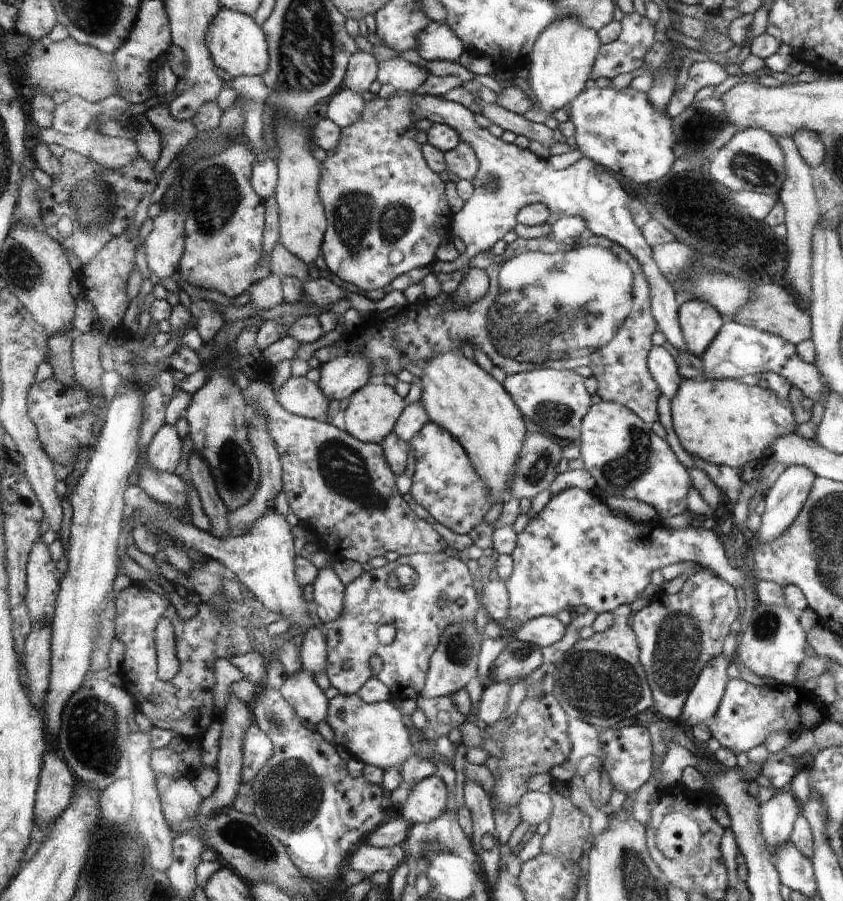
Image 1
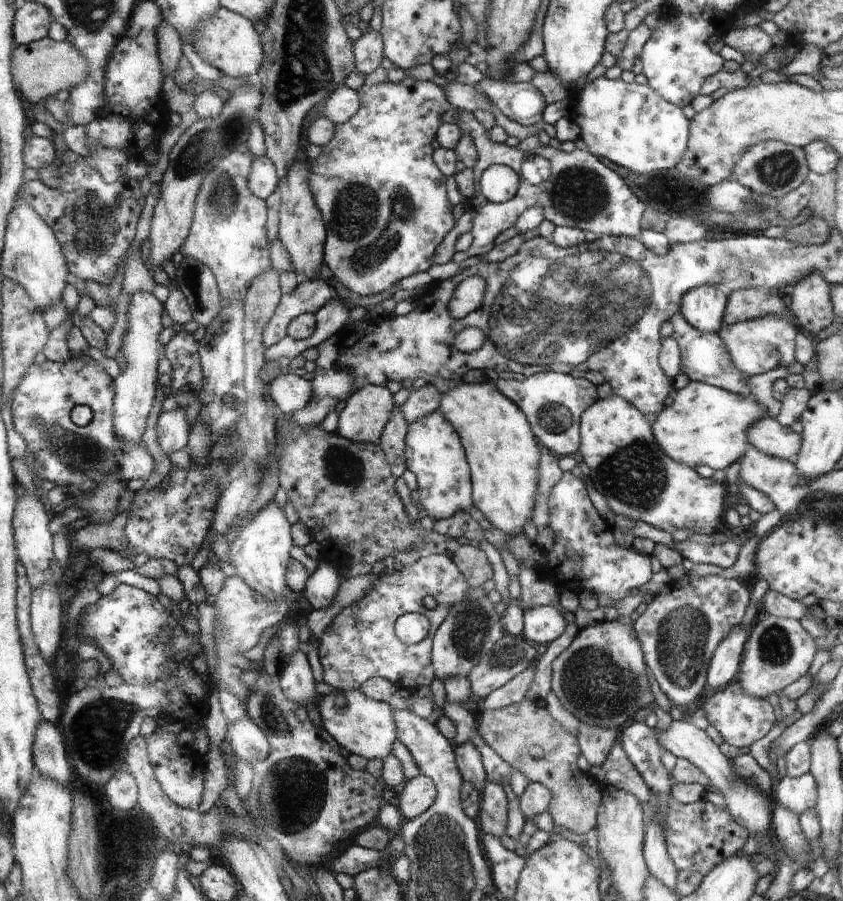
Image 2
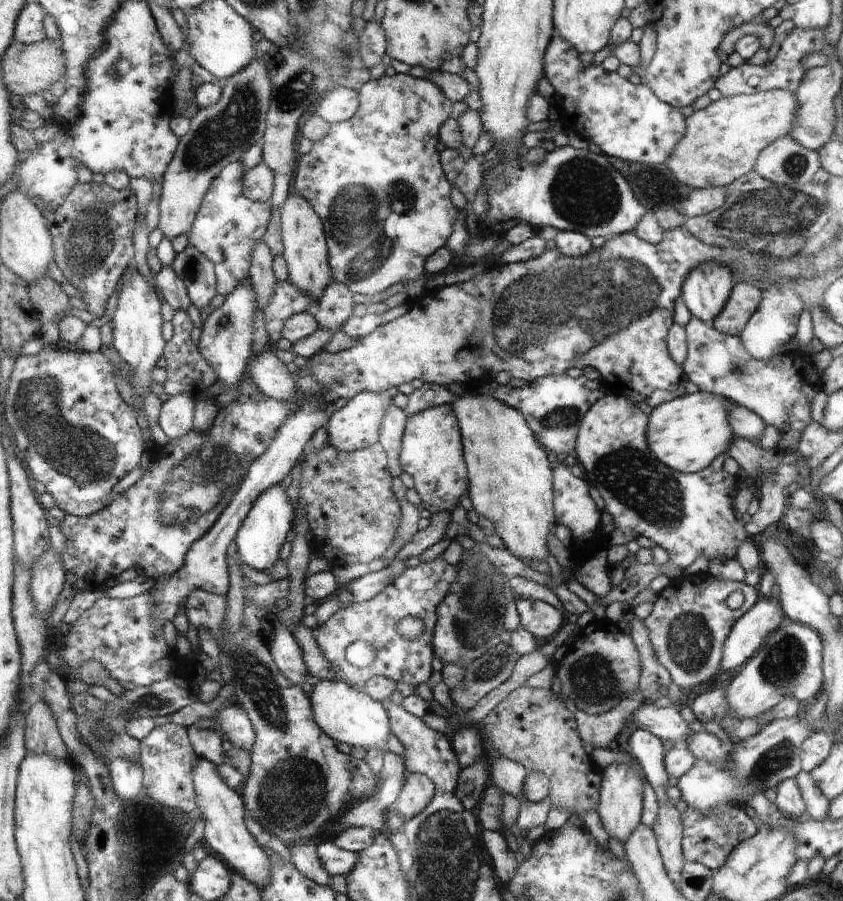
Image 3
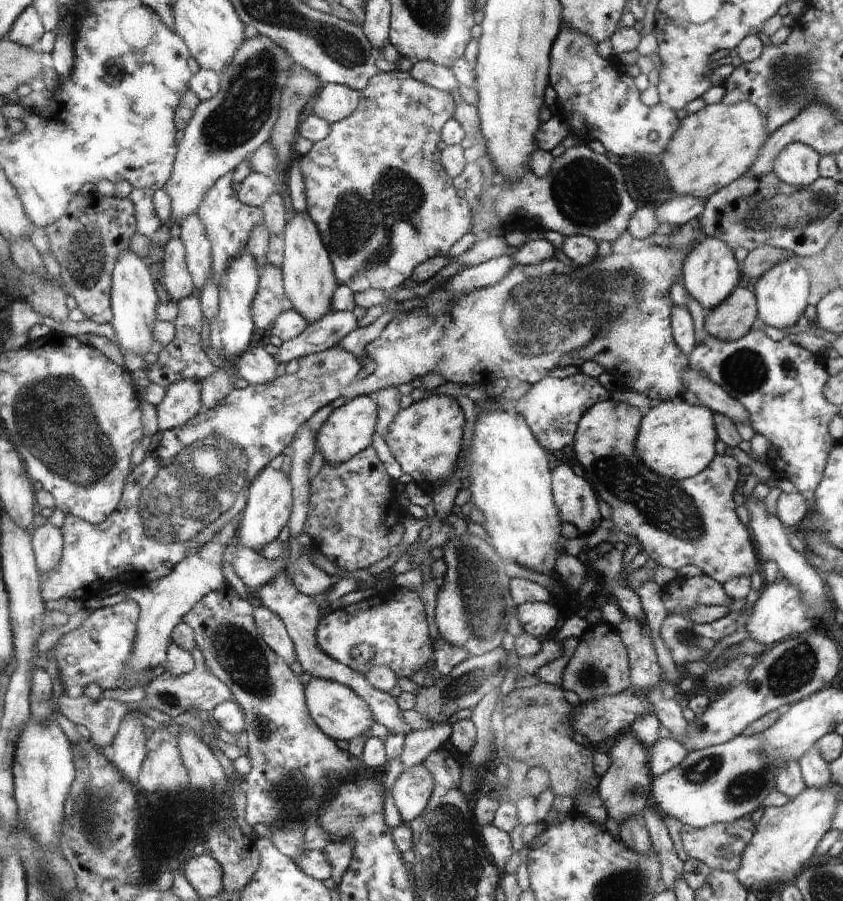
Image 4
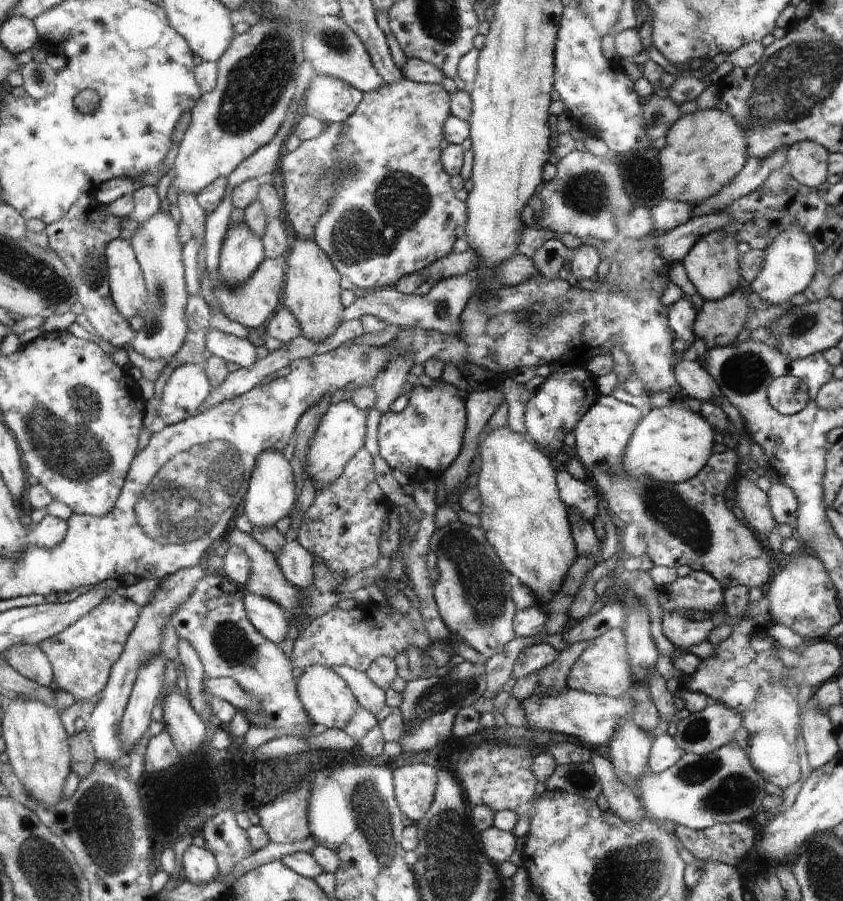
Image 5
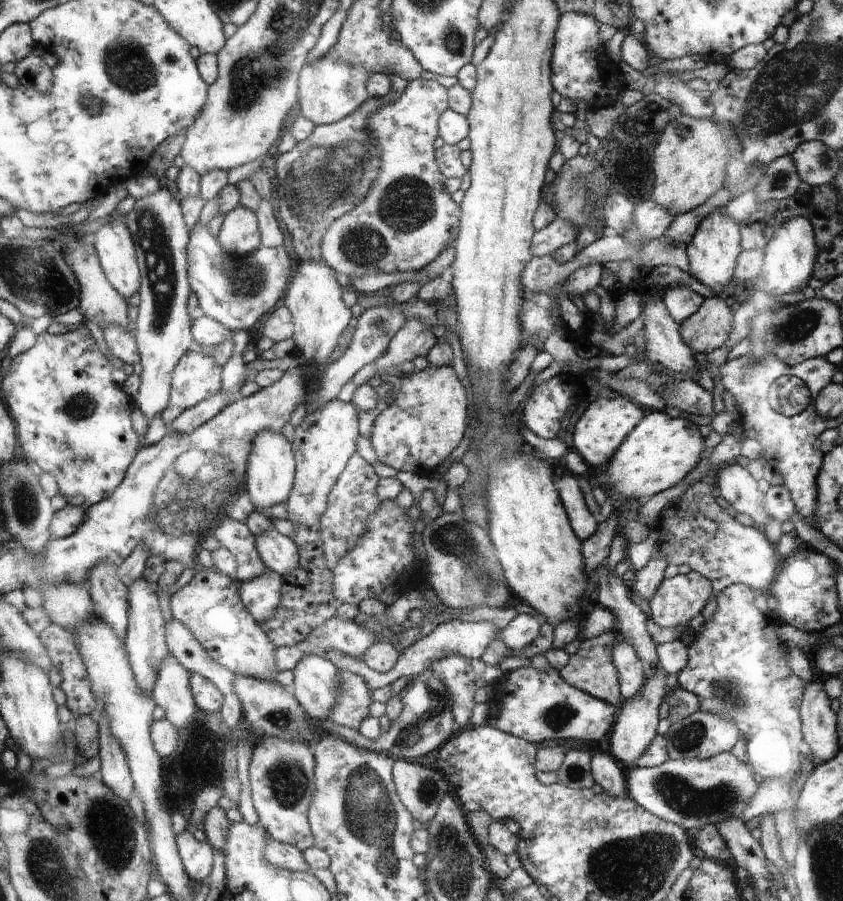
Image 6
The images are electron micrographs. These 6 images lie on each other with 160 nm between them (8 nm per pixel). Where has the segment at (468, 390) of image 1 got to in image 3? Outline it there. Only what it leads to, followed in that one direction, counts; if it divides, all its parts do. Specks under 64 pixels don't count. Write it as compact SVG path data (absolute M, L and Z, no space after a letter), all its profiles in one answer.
M462 394L450 406L461 426L473 508L492 522L504 546L516 558L544 561L548 554L547 534L556 526L548 452L537 441L523 414L499 400Z

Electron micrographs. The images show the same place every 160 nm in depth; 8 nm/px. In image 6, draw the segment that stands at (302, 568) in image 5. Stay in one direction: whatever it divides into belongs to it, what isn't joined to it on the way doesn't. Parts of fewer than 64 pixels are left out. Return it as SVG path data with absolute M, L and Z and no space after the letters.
M274 527L253 537L256 552L266 568L277 572L280 576L297 568L299 550L290 537L281 535Z

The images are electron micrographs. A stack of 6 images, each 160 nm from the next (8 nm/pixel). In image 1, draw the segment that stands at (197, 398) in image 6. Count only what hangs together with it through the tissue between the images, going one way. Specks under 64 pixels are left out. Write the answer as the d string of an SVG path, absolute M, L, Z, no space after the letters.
M162 425L152 437L147 448L147 462L158 470L173 473L182 456L182 440L175 425Z

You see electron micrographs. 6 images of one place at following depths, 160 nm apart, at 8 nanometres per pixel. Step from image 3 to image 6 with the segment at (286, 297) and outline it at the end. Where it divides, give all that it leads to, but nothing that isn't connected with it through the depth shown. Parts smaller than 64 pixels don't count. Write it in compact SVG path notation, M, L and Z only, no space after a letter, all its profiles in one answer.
M196 223L189 244L189 279L203 314L222 323L232 333L252 330L252 326L285 296L292 279L290 260L284 246L261 245L247 255L226 252L219 235L208 225Z

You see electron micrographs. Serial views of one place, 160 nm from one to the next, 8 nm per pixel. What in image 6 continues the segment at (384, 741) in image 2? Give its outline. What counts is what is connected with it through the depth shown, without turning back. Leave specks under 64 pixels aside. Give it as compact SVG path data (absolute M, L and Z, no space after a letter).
M308 655L294 667L291 691L310 719L329 717L336 704L337 670L333 661L316 655Z

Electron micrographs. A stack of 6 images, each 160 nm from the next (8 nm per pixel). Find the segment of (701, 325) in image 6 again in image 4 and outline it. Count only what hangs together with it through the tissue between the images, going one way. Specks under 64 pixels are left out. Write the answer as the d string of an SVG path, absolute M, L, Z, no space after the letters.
M736 287L726 300L709 310L704 330L721 341L735 341L750 331L757 316L755 294L747 288Z

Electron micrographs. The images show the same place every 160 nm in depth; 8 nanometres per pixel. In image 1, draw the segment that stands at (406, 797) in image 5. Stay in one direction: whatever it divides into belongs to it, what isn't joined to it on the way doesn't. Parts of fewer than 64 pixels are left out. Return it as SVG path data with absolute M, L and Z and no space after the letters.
M432 775L417 782L398 811L411 825L436 819L448 808L449 789L441 777Z

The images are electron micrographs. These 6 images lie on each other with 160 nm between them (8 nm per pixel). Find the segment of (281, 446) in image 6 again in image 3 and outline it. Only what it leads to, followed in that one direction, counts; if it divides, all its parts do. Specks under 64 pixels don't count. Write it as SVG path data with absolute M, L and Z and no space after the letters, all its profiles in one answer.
M274 485L261 492L255 498L248 516L235 536L234 541L237 544L241 562L245 562L254 570L265 571L270 568L279 558L280 547L292 528L292 520L294 520L294 510L282 486Z

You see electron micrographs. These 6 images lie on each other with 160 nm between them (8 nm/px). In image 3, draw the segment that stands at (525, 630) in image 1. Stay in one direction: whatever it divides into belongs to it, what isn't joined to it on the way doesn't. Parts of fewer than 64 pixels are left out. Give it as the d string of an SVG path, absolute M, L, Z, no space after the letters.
M516 597L520 624L538 638L546 638L563 626L565 614L560 609L533 598Z

